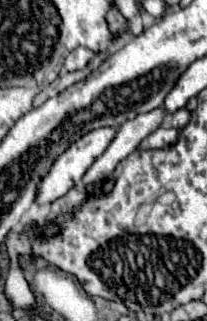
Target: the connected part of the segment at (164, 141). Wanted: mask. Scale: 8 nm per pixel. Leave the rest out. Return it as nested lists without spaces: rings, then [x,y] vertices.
[[[160,126],[158,130],[154,130],[150,136],[146,136],[140,142],[140,150],[152,150],[152,148],[168,148],[176,142],[178,130],[176,128],[164,128]]]

